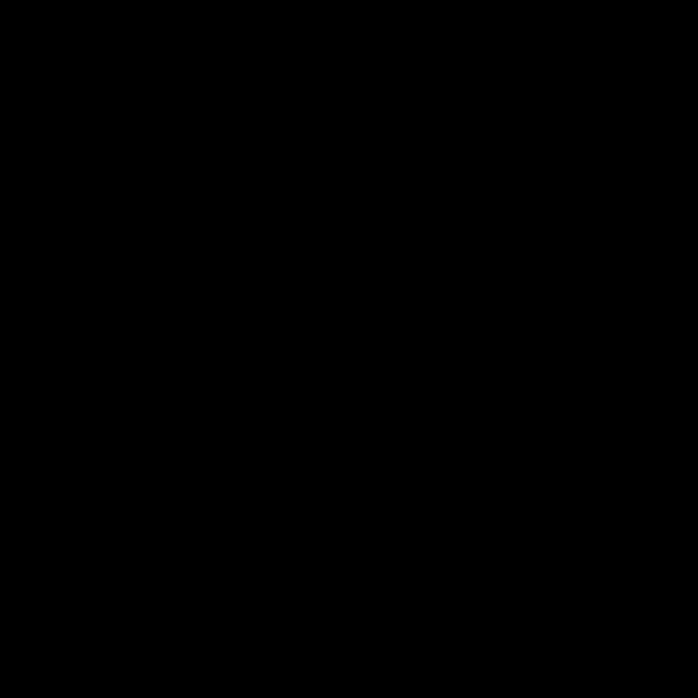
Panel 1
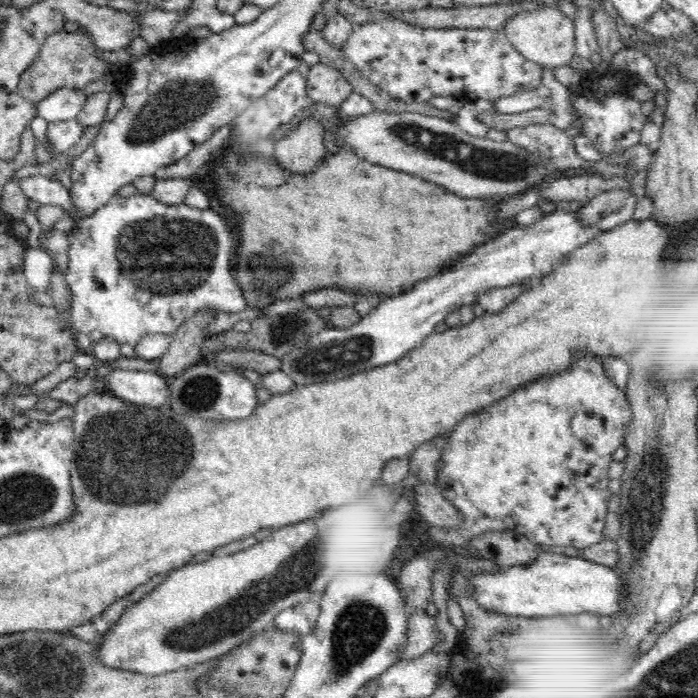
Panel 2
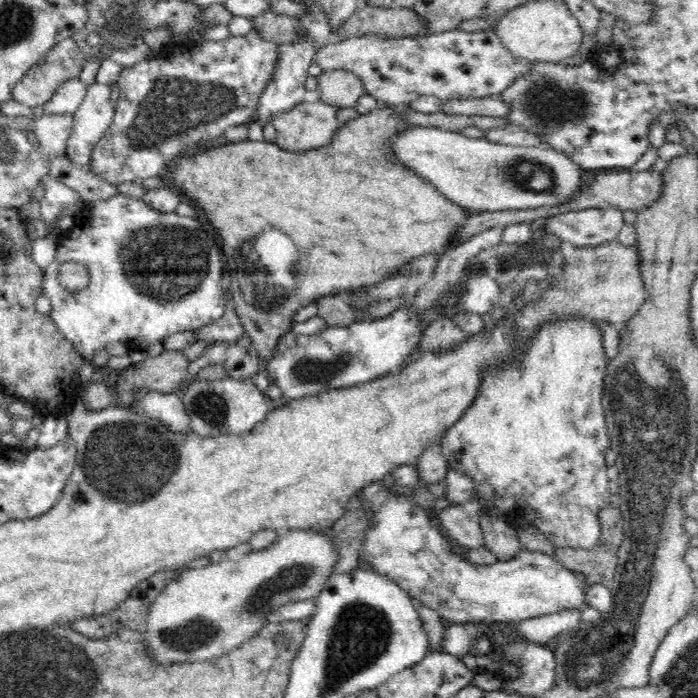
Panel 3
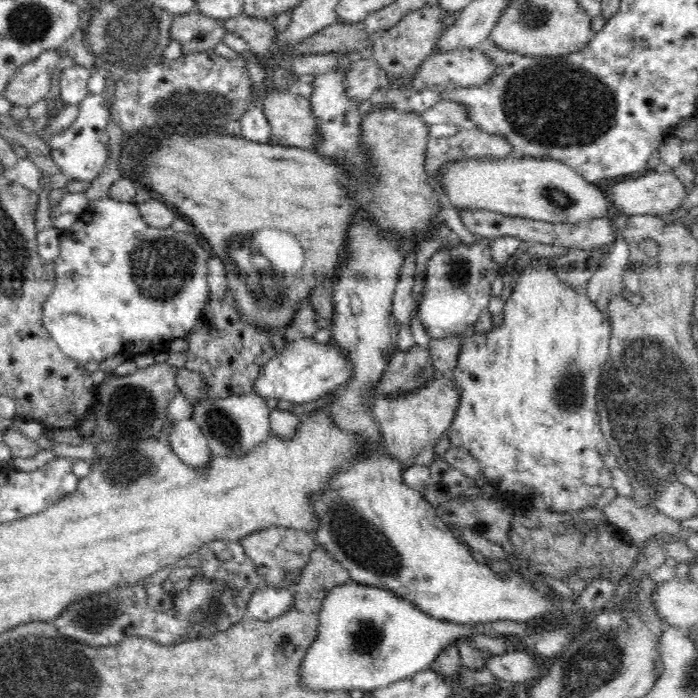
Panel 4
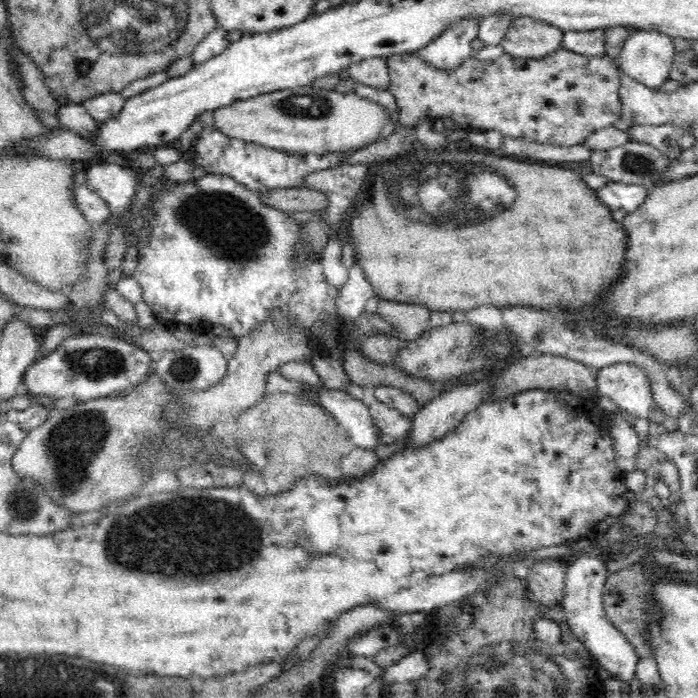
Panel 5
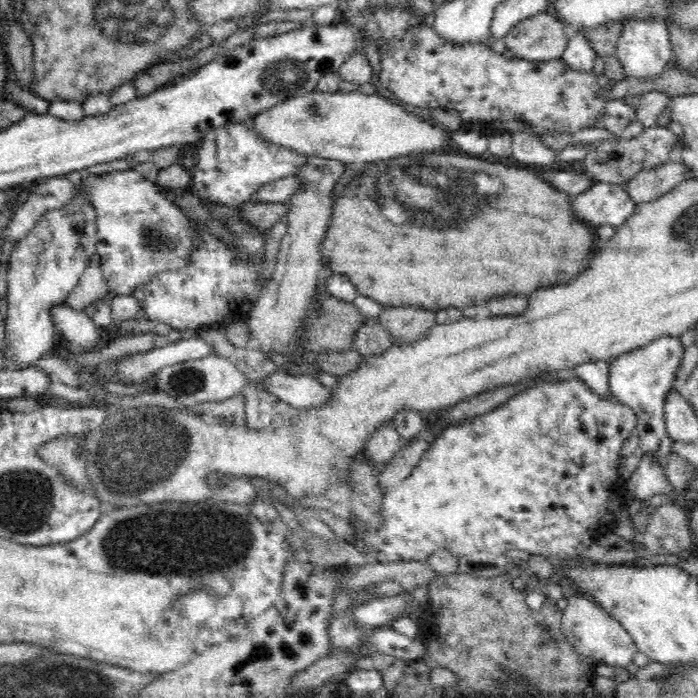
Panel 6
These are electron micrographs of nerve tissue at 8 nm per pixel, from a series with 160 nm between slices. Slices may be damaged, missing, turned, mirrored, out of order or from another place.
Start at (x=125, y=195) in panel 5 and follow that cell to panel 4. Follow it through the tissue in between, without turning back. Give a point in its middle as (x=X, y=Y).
(x=124, y=289)

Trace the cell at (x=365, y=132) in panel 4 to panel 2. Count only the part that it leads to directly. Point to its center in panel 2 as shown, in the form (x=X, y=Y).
(x=350, y=226)

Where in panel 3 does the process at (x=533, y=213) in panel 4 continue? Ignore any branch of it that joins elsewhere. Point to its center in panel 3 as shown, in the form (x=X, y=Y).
(x=484, y=177)

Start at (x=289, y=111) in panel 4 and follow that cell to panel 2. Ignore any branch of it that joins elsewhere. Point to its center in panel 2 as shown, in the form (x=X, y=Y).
(x=301, y=152)

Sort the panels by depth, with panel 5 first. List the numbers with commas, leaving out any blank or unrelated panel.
5, 6, 2, 3, 4

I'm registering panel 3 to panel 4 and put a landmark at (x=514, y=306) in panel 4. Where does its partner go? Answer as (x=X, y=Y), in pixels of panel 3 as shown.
(x=514, y=306)

